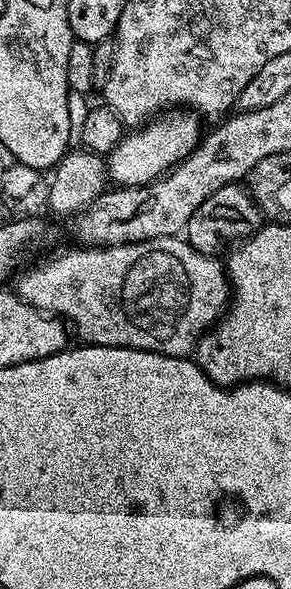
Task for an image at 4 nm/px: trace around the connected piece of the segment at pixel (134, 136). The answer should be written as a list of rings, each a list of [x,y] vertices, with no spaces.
[[[170,110],[163,116],[166,116],[163,120],[154,118],[137,130],[127,131],[121,142],[108,154],[108,176],[115,185],[136,186],[152,182],[166,175],[175,164],[180,163],[198,147],[200,132],[198,136],[197,118],[199,117],[193,111]]]

